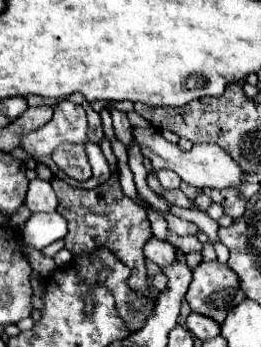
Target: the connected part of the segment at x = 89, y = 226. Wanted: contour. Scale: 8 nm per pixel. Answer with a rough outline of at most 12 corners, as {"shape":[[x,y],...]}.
{"shape":[[118,171],[92,191],[50,183],[74,257],[108,247],[150,297],[146,211],[122,193]]}

